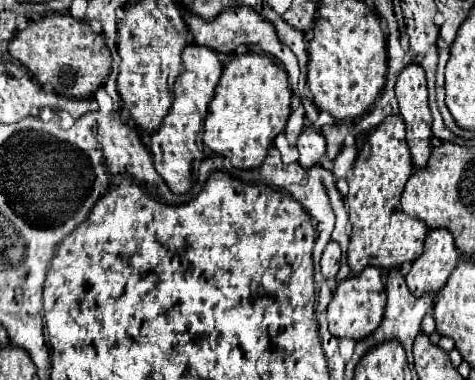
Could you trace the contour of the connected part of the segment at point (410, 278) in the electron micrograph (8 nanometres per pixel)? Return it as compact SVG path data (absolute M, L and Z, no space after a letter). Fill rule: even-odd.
M439 227L427 233L423 253L411 263L405 277L407 287L413 295L439 291L459 259L453 235L449 229Z

